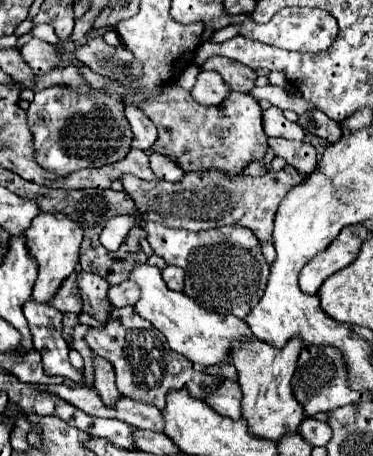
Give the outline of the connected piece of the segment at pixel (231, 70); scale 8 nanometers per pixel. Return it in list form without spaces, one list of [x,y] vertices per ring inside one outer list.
[[[210,57],[202,69],[210,69],[210,71],[216,71],[222,75],[224,83],[232,89],[232,91],[242,91],[242,93],[248,93],[252,87],[254,87],[254,79],[256,79],[256,73],[250,69],[250,67],[244,67],[242,63],[236,63],[236,61],[230,61],[226,57]]]

